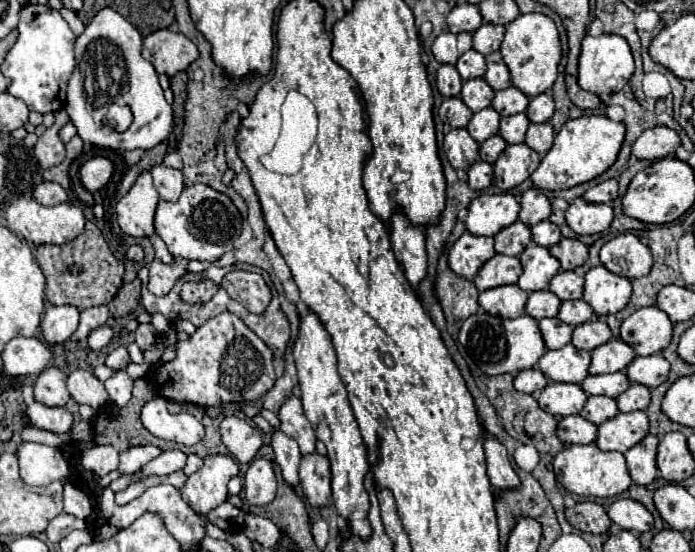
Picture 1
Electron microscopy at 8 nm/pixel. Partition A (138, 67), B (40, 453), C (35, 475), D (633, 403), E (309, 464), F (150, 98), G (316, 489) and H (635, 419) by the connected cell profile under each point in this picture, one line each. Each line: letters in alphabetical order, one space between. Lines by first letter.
A F
B C
D
E G
H

